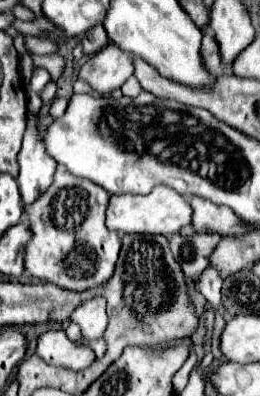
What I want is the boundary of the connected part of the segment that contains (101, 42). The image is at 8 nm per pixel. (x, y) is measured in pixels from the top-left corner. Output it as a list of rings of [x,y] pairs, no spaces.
[[[95,26],[93,30],[89,30],[83,38],[81,38],[81,46],[83,46],[83,52],[85,54],[95,54],[99,52],[101,48],[105,48],[109,44],[109,38],[107,38],[107,32],[103,26]]]

